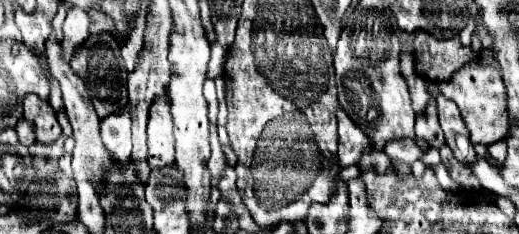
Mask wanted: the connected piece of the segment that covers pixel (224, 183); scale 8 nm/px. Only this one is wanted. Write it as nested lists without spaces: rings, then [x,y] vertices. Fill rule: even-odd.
[[[225,167],[225,173],[219,177],[217,187],[221,191],[221,199],[223,199],[223,189],[235,189],[235,169],[233,167]]]

